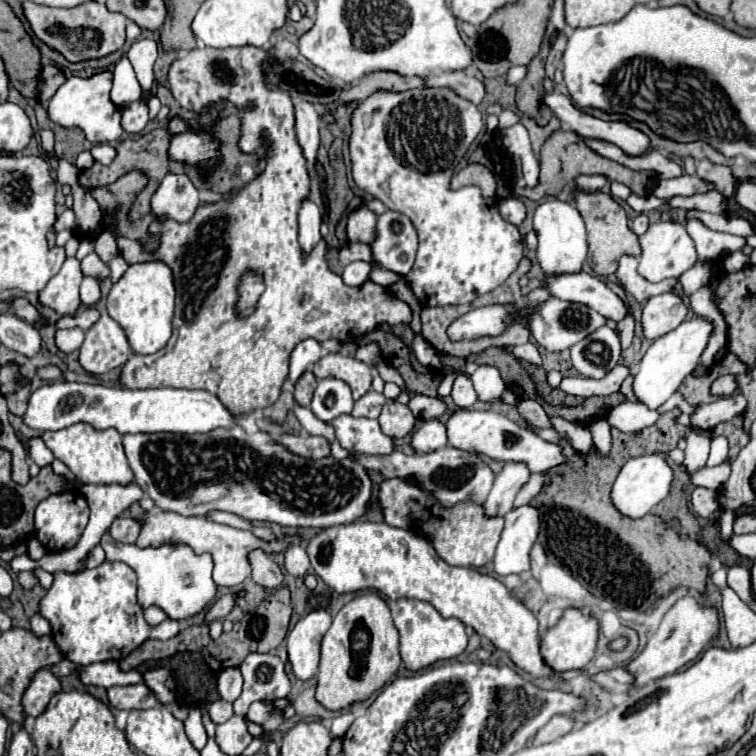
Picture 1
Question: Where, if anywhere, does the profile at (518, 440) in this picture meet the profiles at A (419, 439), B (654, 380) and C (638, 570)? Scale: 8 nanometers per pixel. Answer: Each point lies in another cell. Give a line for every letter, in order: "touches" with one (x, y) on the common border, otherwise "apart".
A: touches (446, 433)
B: apart
C: touches (565, 457)

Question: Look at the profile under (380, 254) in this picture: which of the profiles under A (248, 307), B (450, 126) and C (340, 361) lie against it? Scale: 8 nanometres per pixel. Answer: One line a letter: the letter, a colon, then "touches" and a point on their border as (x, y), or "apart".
A: apart
B: touches (416, 232)
C: apart

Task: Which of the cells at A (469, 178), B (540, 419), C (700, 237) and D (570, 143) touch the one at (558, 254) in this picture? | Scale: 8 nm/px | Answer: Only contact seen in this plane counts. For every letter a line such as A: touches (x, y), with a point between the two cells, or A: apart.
A: apart
B: apart
C: apart
D: touches (549, 196)

